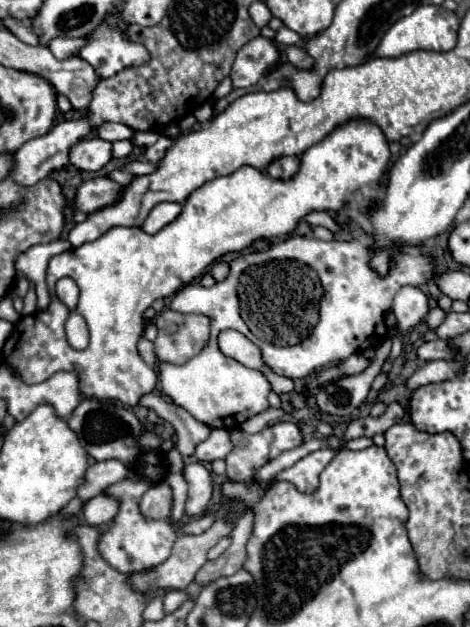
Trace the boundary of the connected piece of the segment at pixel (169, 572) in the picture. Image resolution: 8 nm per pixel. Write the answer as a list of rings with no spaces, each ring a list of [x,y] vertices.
[[[226,517],[226,519],[218,519],[212,529],[204,531],[202,535],[196,535],[196,537],[184,537],[184,535],[178,535],[174,547],[172,547],[172,555],[158,567],[150,569],[148,573],[136,573],[132,575],[132,585],[134,589],[140,589],[142,593],[144,591],[150,591],[150,589],[186,589],[192,581],[194,581],[194,575],[196,571],[206,563],[206,553],[208,549],[212,549],[222,537],[230,535],[234,529],[234,517]]]

